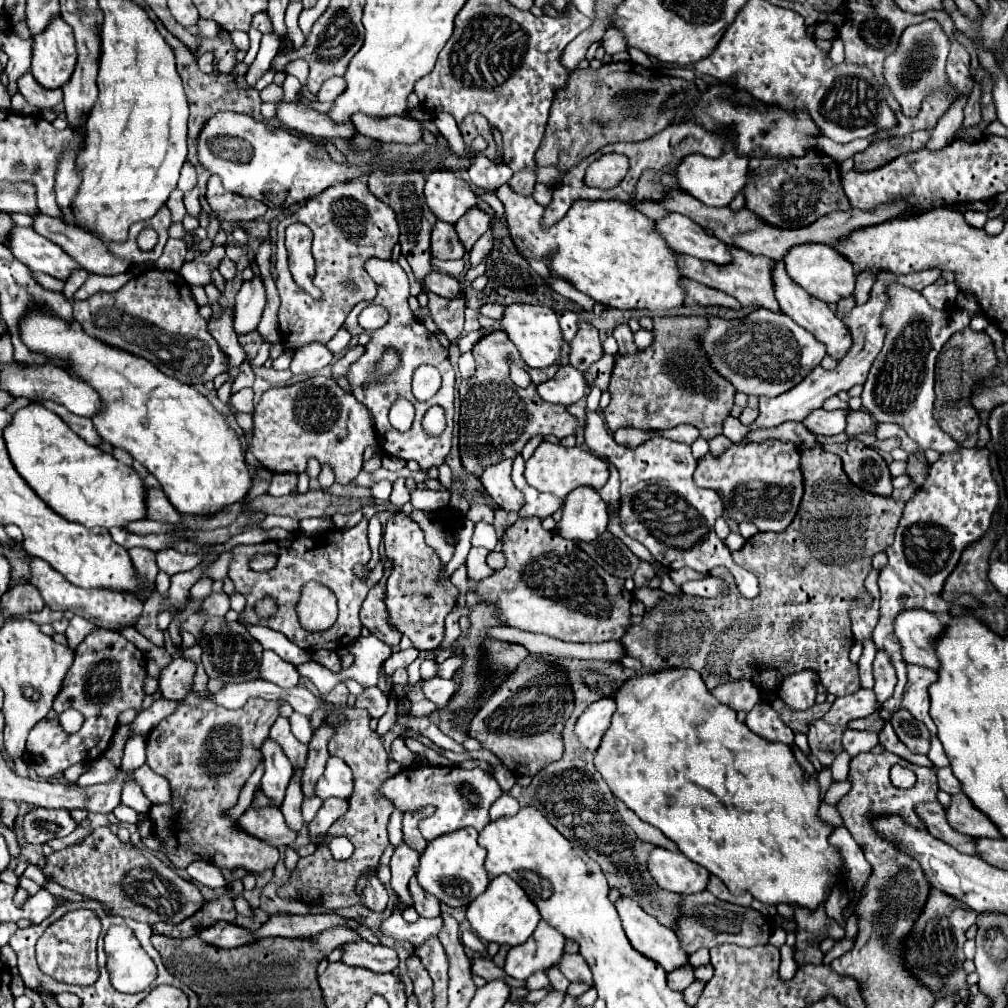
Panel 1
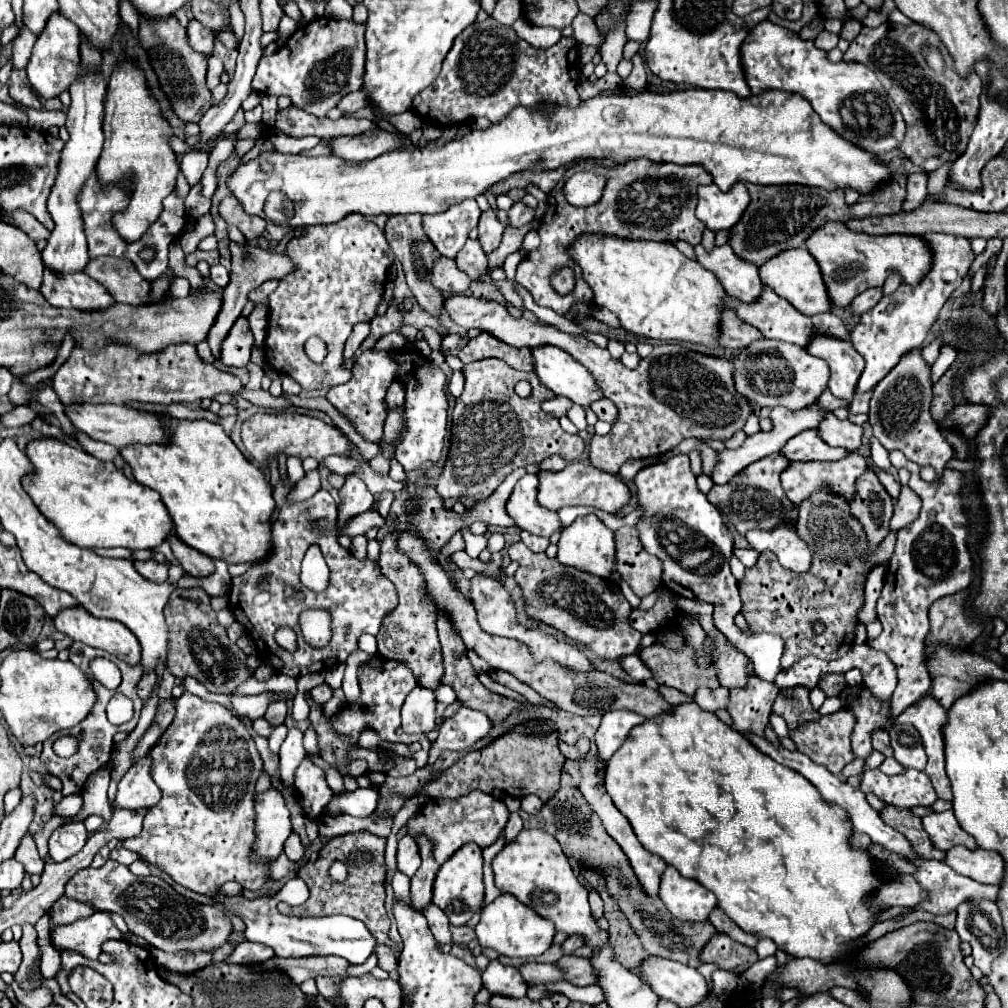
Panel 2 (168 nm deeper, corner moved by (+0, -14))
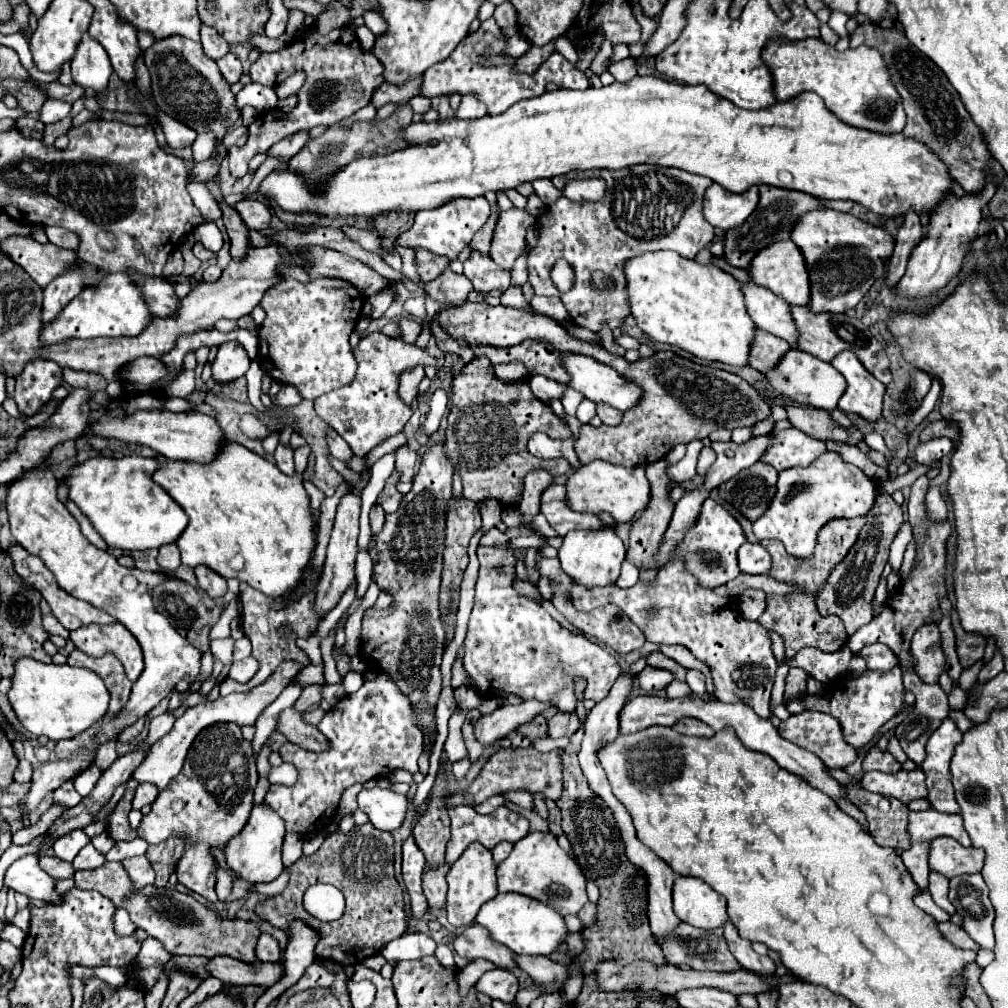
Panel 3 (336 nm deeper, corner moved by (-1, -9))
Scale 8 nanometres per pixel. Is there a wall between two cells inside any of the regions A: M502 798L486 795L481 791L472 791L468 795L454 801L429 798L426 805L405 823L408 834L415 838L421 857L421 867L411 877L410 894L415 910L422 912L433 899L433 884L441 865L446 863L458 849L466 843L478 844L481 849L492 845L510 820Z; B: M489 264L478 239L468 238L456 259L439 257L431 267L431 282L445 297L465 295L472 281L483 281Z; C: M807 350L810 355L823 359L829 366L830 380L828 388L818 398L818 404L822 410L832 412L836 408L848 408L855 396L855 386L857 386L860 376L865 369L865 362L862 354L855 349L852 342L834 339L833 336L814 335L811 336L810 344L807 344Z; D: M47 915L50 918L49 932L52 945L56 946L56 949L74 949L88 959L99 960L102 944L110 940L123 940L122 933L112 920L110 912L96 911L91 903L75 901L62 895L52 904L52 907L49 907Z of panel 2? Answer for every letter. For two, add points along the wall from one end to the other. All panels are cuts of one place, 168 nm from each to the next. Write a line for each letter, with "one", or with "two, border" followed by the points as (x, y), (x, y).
A: two, border (415, 837), (418, 833), (425, 835), (433, 845), (432, 854), (440, 866)
B: two, border (455, 260), (455, 264), (472, 280)
C: two, border (828, 388), (835, 396), (843, 398), (849, 403)
D: two, border (96, 911), (86, 918), (75, 920), (70, 924), (60, 925), (51, 933)

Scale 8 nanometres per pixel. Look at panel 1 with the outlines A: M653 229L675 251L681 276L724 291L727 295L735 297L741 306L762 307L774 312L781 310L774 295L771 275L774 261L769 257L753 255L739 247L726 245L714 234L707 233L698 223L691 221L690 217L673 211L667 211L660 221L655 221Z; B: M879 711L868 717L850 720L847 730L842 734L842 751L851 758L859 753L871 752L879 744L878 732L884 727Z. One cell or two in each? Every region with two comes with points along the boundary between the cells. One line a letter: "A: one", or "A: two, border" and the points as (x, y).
A: two, border (727, 245), (730, 259), (724, 264), (717, 264), (691, 254), (675, 254)
B: two, border (847, 728), (872, 730), (877, 734)

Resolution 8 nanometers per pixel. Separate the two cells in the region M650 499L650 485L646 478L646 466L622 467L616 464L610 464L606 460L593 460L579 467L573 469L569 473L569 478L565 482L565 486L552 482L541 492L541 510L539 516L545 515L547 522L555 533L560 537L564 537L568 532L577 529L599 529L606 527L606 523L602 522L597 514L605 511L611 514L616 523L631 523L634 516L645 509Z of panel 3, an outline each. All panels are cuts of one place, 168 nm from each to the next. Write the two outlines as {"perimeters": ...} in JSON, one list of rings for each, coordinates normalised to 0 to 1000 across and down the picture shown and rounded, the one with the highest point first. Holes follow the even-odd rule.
{"perimeters":[[[[595,455],[565,467],[561,484],[560,498],[566,506],[590,511],[600,507],[606,510],[611,519],[626,519],[629,512],[642,503],[645,495],[641,462],[617,463]]],[[[551,478],[537,488],[535,512],[541,511],[543,518],[555,533],[560,533],[563,528],[572,525],[594,525],[602,522],[590,510],[566,506],[560,498],[561,491],[561,482]]]]}

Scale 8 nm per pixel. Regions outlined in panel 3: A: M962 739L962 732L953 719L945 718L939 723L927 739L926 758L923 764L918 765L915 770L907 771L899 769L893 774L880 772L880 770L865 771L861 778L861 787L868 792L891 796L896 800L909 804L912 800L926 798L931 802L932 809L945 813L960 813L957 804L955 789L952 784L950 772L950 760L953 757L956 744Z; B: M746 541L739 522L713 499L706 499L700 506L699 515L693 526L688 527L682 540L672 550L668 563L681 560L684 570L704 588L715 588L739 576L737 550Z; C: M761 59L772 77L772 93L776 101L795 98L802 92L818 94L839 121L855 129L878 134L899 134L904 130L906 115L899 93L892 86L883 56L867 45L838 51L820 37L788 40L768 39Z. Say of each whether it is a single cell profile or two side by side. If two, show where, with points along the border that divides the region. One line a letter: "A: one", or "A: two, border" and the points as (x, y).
A: two, border (918, 766), (924, 773), (928, 796)
B: one
C: one

